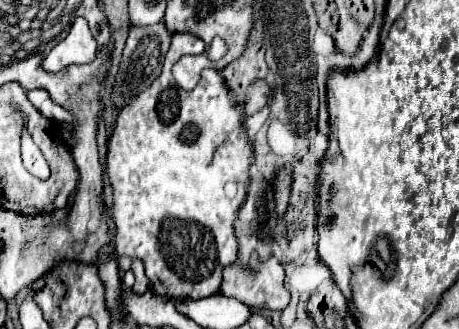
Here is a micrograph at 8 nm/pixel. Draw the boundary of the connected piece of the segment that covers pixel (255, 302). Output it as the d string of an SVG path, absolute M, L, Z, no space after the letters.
M255 255L251 257L251 267L253 275L249 275L239 265L225 267L221 293L243 301L253 311L283 311L289 305L289 291L283 285L283 267L277 263L275 257L265 263L257 263Z

